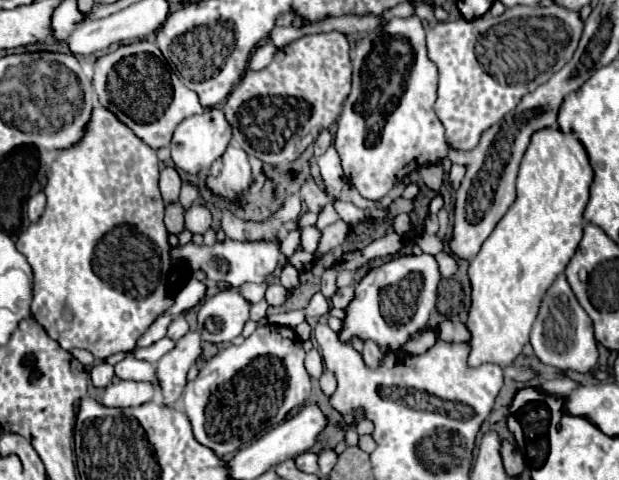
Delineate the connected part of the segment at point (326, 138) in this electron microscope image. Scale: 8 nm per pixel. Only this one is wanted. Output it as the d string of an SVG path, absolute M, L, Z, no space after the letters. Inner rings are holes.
M326 129L323 130L314 143L314 155L320 156L332 145L333 143L333 136L331 132Z

